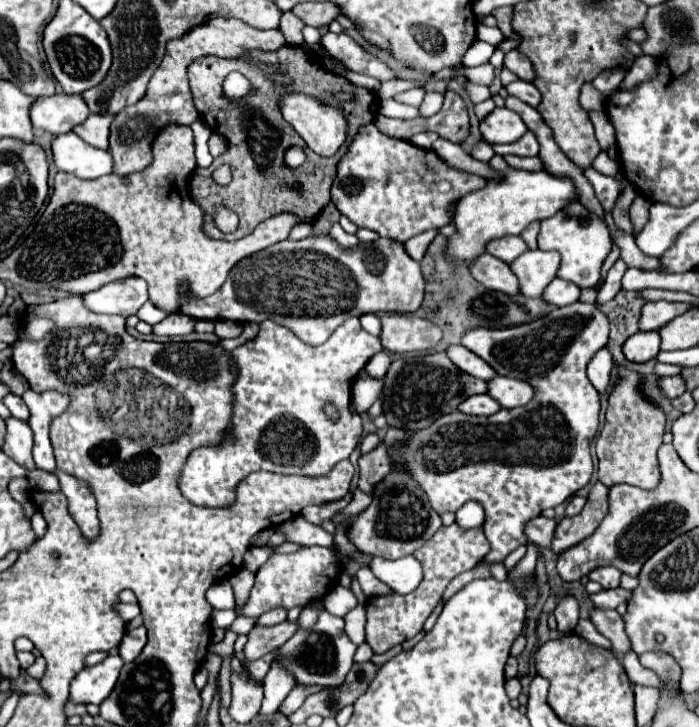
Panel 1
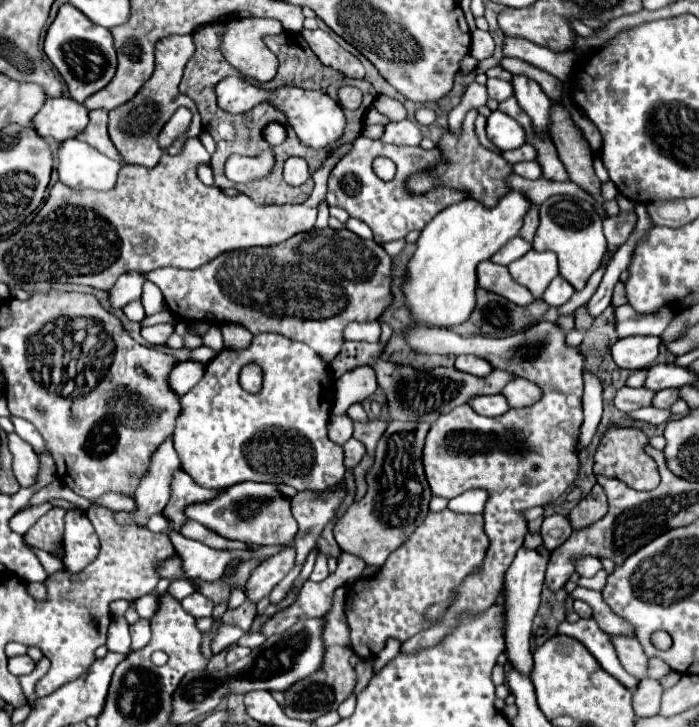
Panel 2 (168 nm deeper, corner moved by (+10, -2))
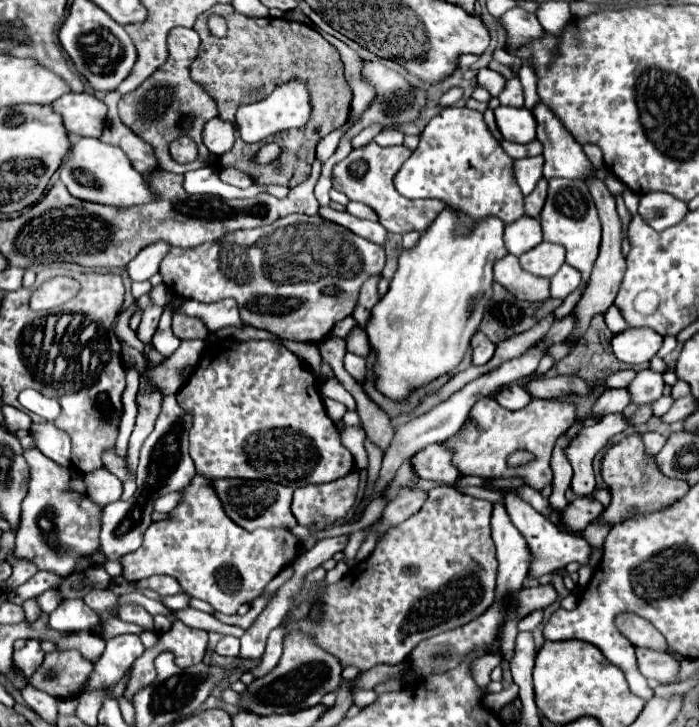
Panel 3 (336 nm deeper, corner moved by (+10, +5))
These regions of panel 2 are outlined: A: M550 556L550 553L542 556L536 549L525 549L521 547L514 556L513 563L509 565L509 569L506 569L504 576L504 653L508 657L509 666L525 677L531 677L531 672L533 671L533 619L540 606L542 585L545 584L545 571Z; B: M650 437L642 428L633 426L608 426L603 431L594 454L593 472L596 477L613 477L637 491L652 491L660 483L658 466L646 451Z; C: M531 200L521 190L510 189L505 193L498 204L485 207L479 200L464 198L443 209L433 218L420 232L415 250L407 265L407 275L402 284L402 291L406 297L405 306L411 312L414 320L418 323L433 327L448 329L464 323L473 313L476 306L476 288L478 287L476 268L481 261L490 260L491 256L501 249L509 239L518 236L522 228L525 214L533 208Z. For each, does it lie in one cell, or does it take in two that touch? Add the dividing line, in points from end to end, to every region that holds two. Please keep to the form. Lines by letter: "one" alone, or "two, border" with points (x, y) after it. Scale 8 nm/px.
A: one
B: one
C: one

